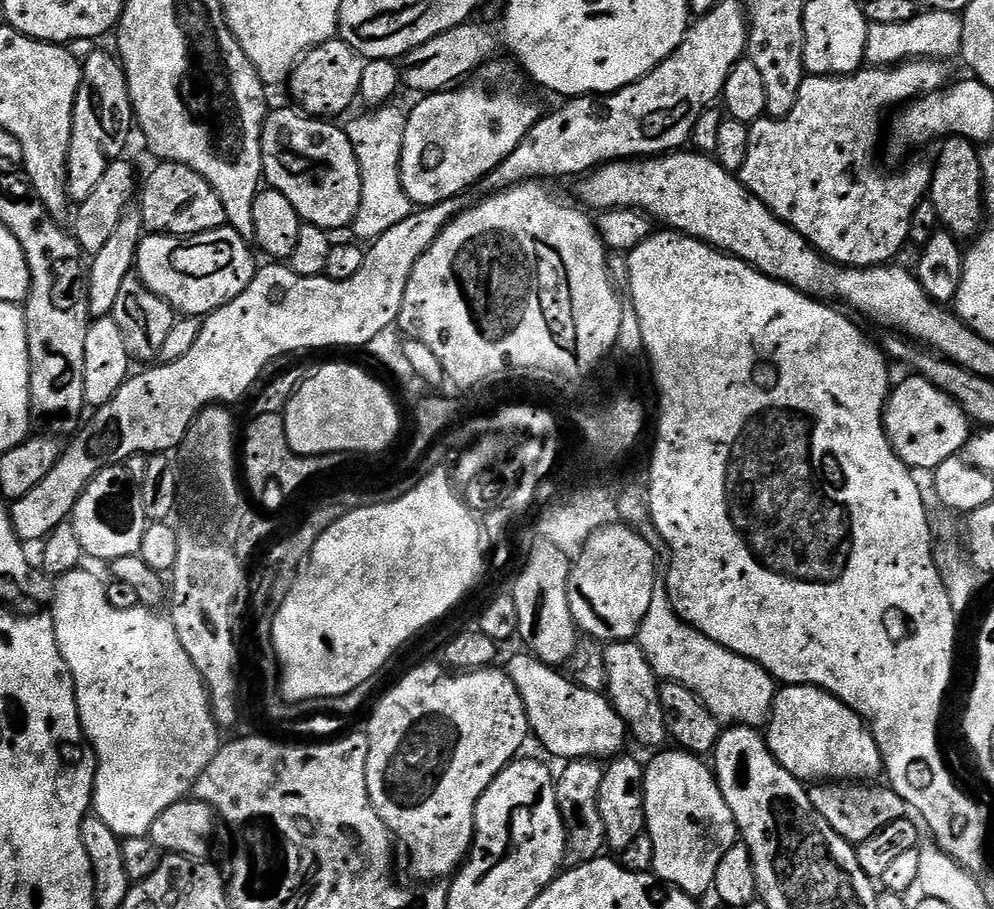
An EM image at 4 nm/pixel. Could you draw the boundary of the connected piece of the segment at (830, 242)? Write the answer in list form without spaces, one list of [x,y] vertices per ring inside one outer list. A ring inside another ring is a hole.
[[[913,58],[911,60],[905,60],[898,64],[893,64],[891,66],[864,66],[861,67],[858,72],[851,72],[848,76],[813,76],[811,74],[805,75],[802,86],[798,86],[798,102],[794,102],[794,110],[790,110],[788,116],[782,116],[779,118],[761,118],[755,120],[753,124],[750,125],[750,154],[746,154],[746,166],[742,166],[742,170],[738,174],[738,179],[745,188],[749,188],[755,196],[757,196],[767,208],[774,213],[779,220],[784,220],[787,224],[792,227],[798,234],[802,234],[804,239],[820,253],[821,256],[827,258],[831,263],[842,264],[849,268],[874,268],[877,266],[883,266],[889,262],[895,261],[896,255],[903,250],[904,244],[909,243],[908,235],[910,234],[910,218],[914,218],[914,210],[918,206],[918,202],[922,202],[929,195],[930,189],[932,187],[932,164],[926,162],[926,164],[908,164],[904,168],[904,172],[883,172],[880,169],[880,164],[876,161],[876,143],[881,143],[882,140],[882,124],[880,128],[880,119],[884,116],[884,111],[887,108],[895,109],[897,106],[903,106],[908,103],[909,100],[914,100],[918,96],[923,96],[925,92],[936,92],[939,88],[945,87],[949,83],[950,77],[948,77],[948,68],[943,59],[940,58]]]

